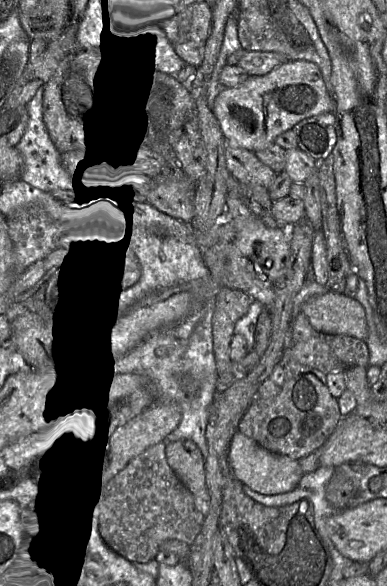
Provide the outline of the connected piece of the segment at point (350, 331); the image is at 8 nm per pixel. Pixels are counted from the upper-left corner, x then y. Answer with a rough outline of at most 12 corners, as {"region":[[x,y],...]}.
{"region":[[328,290],[301,307],[322,333],[366,339],[364,307]]}

